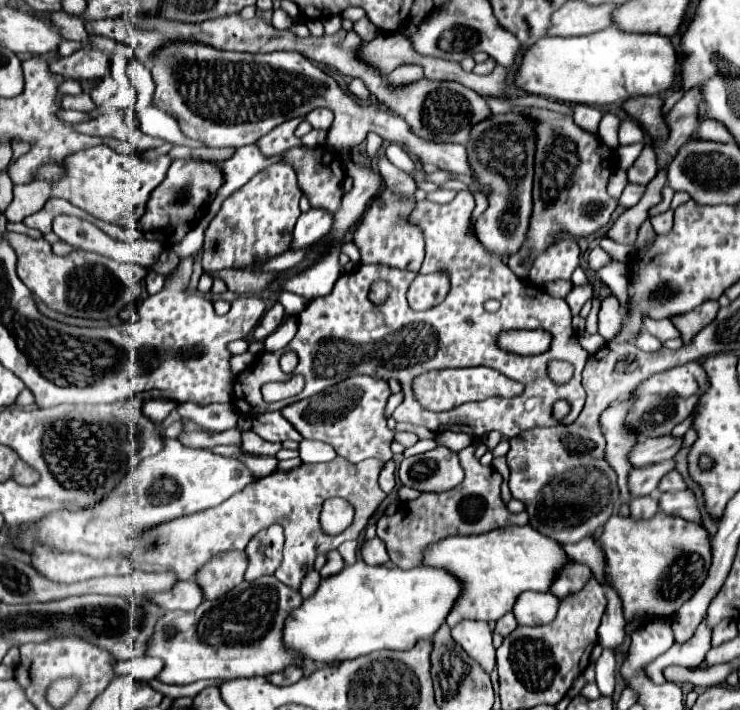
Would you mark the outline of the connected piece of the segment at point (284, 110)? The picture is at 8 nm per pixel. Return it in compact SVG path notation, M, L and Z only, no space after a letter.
M176 41L156 53L150 71L156 85L152 95L154 107L174 117L186 139L208 147L250 145L288 119L304 117L316 107L328 107L334 113L334 123L328 131L326 147L332 151L356 147L368 133L378 133L388 143L404 145L422 163L472 177L472 173L468 173L464 145L418 137L400 115L358 103L346 95L332 77L296 51L236 53Z

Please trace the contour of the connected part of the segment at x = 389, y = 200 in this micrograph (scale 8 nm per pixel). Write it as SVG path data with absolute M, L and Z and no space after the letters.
M386 189L382 197L368 207L364 219L360 219L360 225L354 229L354 243L362 253L362 263L384 263L408 271L420 269L424 259L424 241L420 237L420 229L406 221L412 209L414 199L410 203L402 203L392 195L390 189Z

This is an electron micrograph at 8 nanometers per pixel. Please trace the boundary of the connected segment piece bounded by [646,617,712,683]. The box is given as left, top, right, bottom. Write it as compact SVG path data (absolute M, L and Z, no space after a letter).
M706 617L698 625L694 637L686 641L684 645L672 645L664 655L660 655L656 661L646 665L646 675L654 683L664 683L664 667L668 665L682 665L682 667L700 667L704 661L704 655L710 651L710 639L712 639L712 629L706 625Z

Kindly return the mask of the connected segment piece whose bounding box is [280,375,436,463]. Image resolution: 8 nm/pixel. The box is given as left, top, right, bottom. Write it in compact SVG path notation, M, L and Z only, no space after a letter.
M352 375L344 379L342 383L314 395L302 401L296 401L292 405L286 405L280 409L282 417L286 417L296 431L304 439L312 441L324 441L334 447L334 451L340 457L346 457L352 463L358 463L362 459L380 459L380 461L390 461L392 451L390 443L394 441L397 431L408 430L418 436L419 439L434 439L436 433L432 433L422 426L398 423L394 430L390 430L384 419L384 407L390 397L390 389L386 381L380 381L376 377L364 377L364 375Z

